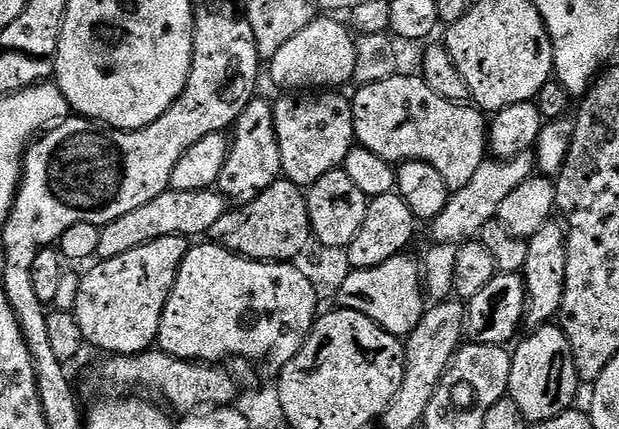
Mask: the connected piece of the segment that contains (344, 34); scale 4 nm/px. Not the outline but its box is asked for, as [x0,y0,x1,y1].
[268,16,357,91]

